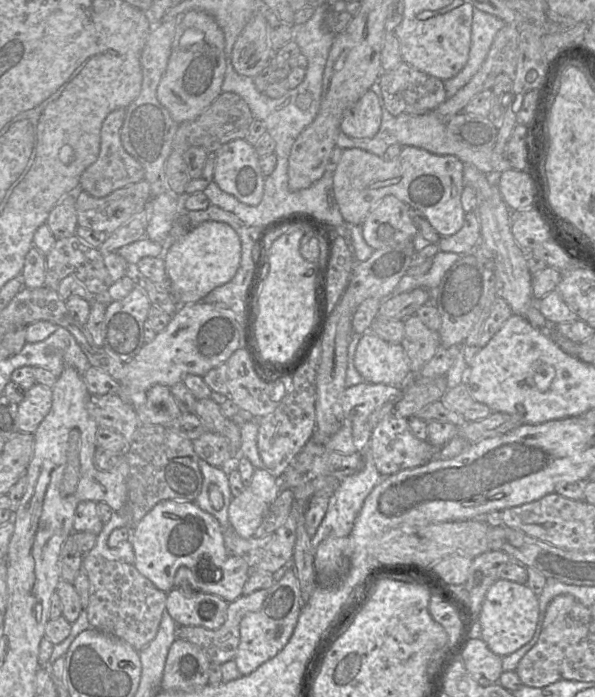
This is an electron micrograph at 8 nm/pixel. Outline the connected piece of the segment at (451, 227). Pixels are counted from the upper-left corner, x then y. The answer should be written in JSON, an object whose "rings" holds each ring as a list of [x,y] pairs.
{"rings":[[[405,146],[401,151],[401,153],[396,158],[390,161],[384,160],[382,159],[382,157],[379,157],[375,154],[372,154],[370,152],[367,152],[359,148],[342,149],[341,156],[337,164],[335,165],[333,171],[334,193],[342,217],[348,223],[354,225],[360,225],[367,217],[369,212],[376,206],[376,204],[379,201],[381,201],[386,196],[395,196],[399,200],[409,205],[421,216],[423,216],[433,226],[433,228],[441,235],[441,237],[451,236],[457,233],[462,228],[464,224],[464,217],[466,214],[461,204],[462,191],[466,186],[463,176],[463,171],[464,171],[464,163],[461,160],[459,160],[457,157],[451,155],[437,155],[430,153],[424,149],[413,147],[413,146]]]}

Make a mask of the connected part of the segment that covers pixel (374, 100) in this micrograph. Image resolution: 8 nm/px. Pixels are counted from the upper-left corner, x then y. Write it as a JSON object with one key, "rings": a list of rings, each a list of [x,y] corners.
{"rings":[[[367,91],[344,115],[340,130],[353,138],[370,138],[377,134],[383,114],[381,97]]]}

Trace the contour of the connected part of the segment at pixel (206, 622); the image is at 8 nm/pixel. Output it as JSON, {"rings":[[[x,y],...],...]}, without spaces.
{"rings":[[[178,588],[167,593],[166,608],[178,627],[219,629],[227,619],[229,603],[212,594],[184,594]]]}

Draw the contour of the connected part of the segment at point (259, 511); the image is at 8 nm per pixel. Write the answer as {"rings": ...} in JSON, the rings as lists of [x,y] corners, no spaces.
{"rings":[[[256,469],[246,489],[240,495],[233,497],[229,504],[229,526],[242,538],[253,537],[269,506],[276,499],[282,488],[280,480],[266,469]]]}

